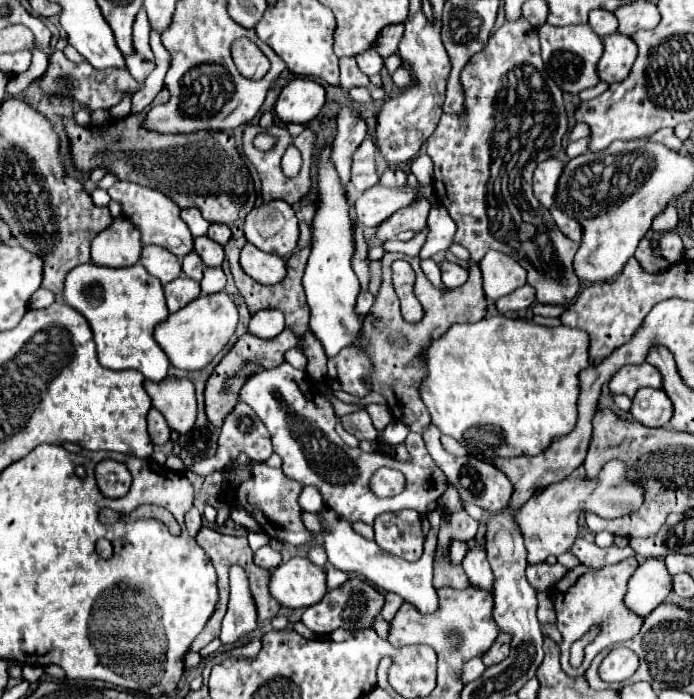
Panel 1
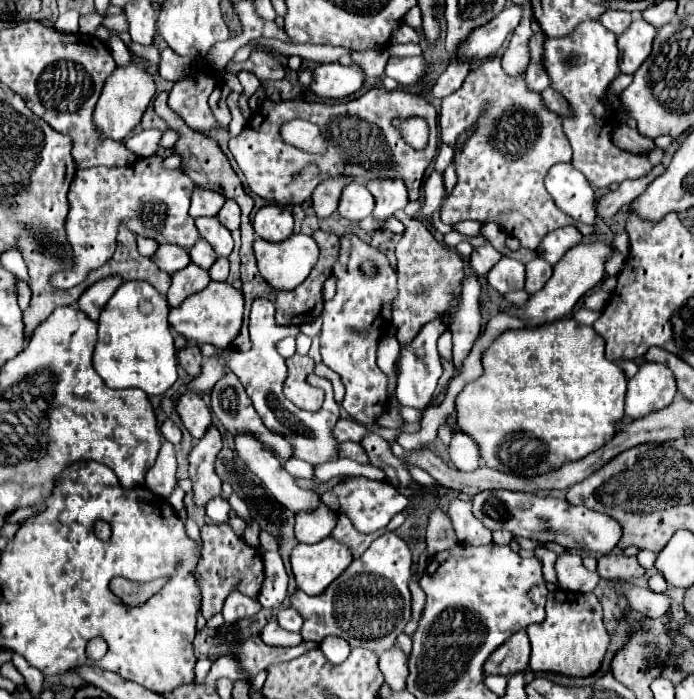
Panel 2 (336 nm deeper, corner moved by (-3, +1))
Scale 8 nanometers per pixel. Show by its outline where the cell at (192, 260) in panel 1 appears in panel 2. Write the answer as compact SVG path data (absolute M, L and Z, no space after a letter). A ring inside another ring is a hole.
M198 239L196 245L190 249L190 257L192 257L192 261L194 261L196 265L200 265L202 269L210 269L218 255L214 253L214 249L212 249L212 245L210 245L208 241Z

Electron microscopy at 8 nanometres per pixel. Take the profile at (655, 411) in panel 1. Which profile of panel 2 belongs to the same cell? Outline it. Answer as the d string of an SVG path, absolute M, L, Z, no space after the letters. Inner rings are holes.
M640 363L638 373L628 379L626 417L640 419L668 407L676 393L674 373L662 363Z

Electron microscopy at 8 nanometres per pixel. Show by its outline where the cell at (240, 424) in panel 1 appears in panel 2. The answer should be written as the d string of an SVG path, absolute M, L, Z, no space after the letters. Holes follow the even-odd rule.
M226 371L224 373L224 377L214 385L214 389L212 389L212 393L210 393L210 409L214 411L214 415L222 421L222 425L230 431L230 433L236 433L236 429L248 429L248 431L252 431L252 433L256 433L256 437L260 437L260 441L264 441L264 445L268 445L268 449L272 449L278 457L282 457L282 459L290 459L292 457L292 445L280 435L280 433L274 433L274 431L270 431L264 423L262 423L262 419L258 417L258 413L256 413L256 409L252 407L252 401L250 401L250 397L246 395L246 389L242 387L242 383L240 383L240 379L232 373L232 371Z

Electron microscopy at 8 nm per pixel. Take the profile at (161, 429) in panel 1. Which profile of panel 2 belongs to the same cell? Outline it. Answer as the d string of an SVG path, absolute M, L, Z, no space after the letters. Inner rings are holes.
M166 419L164 423L162 423L162 435L168 439L168 441L172 441L174 445L176 443L180 443L180 439L182 439L182 433L180 433L180 429L170 421L170 419Z

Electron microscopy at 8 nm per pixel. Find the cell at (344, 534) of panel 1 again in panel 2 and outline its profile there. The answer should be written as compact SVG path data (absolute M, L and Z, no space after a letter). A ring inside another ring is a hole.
M250 431L236 433L234 443L240 459L270 489L278 503L282 503L294 513L302 509L314 509L318 505L320 497L314 491L300 489L294 483L292 475L284 471L276 455L270 449L266 449L256 435L252 435Z

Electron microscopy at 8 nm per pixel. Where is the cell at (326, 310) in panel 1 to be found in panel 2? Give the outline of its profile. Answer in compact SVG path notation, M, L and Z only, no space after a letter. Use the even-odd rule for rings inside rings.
M440 319L430 321L428 325L424 325L424 329L420 329L420 333L416 335L416 341L412 341L412 345L408 349L400 351L400 363L398 363L400 375L398 375L398 385L396 385L396 397L398 397L400 405L414 407L414 409L426 409L428 403L432 401L438 377L442 375L436 341L444 331L446 331L446 325Z

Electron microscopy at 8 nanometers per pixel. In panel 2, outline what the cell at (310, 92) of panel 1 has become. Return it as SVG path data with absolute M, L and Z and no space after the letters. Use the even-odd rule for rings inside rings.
M338 61L334 63L324 63L314 69L310 89L318 97L328 97L328 99L344 99L360 91L364 83L364 71L360 65L340 65Z

